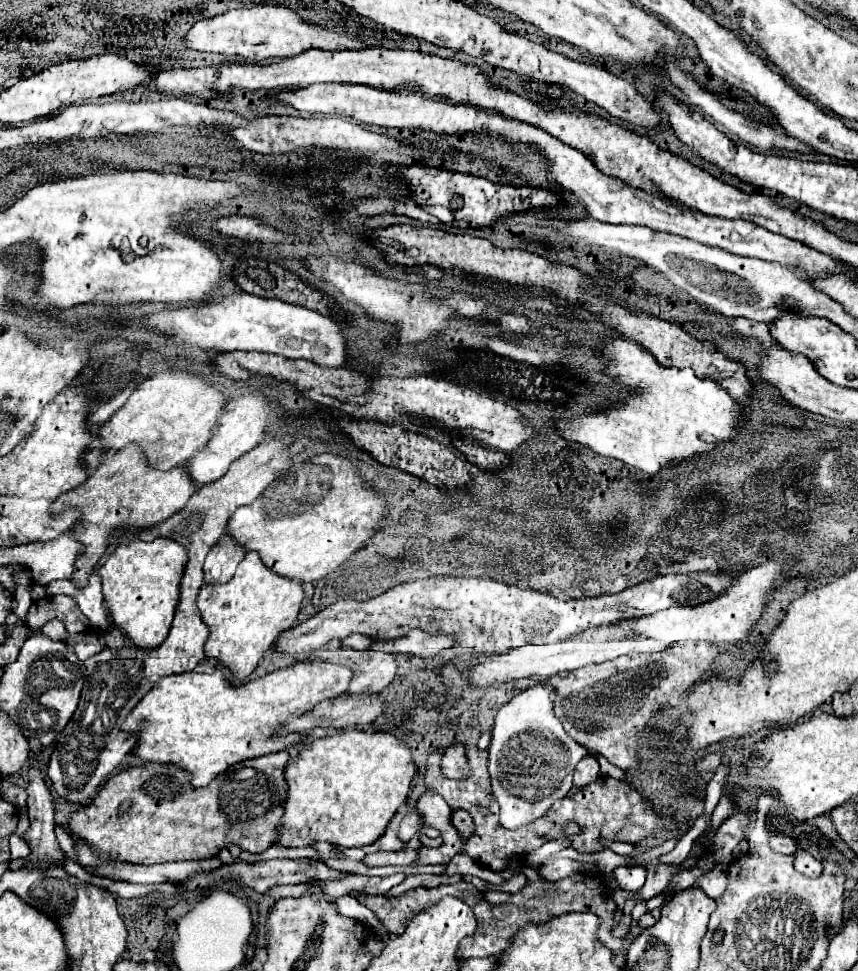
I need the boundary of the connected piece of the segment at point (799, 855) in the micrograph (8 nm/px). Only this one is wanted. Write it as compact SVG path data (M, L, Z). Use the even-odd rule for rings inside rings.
M804 847L794 853L794 859L796 859L796 871L800 871L802 875L808 875L808 877L820 875L822 863L816 857L812 857Z

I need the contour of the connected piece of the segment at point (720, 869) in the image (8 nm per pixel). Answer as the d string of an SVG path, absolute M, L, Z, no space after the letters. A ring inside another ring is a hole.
M716 865L712 871L708 871L702 877L698 877L694 881L694 887L704 891L712 899L720 897L724 893L724 887L726 887L726 867L724 865Z

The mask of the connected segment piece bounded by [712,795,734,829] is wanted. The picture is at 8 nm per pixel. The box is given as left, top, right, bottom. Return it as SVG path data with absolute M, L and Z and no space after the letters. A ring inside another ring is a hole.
M724 795L724 799L720 799L720 803L716 805L716 809L714 809L714 813L712 813L712 829L716 829L724 819L728 819L730 815L734 813L734 801L728 797L728 795Z

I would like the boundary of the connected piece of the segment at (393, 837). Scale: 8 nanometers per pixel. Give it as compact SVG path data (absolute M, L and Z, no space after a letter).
M386 829L386 831L382 833L382 837L376 839L372 845L364 847L364 851L366 851L366 853L374 853L374 851L400 851L402 847L404 847L404 843L402 843L402 839L398 837L398 833L392 831L392 829Z

